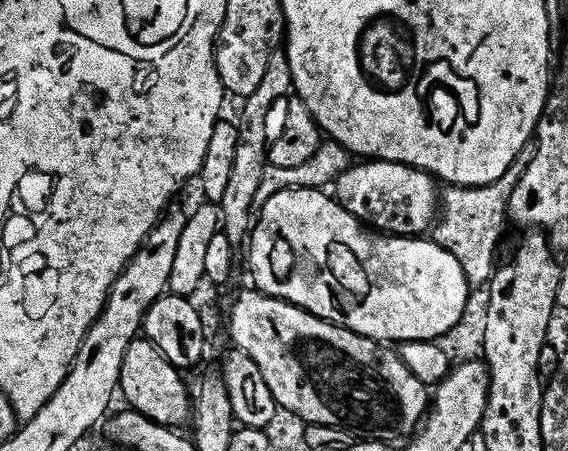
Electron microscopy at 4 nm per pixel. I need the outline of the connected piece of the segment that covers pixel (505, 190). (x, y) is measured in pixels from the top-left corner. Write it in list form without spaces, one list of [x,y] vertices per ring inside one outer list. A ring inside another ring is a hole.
[[[529,144],[518,152],[518,160],[506,168],[506,176],[502,180],[494,180],[489,186],[454,186],[445,189],[442,194],[442,209],[438,214],[438,221],[434,226],[434,240],[443,250],[450,252],[454,260],[466,272],[469,287],[487,287],[492,281],[496,262],[496,245],[504,234],[504,222],[509,221],[508,205],[510,196],[522,180],[526,168],[530,168],[530,160],[534,160],[535,145]]]

